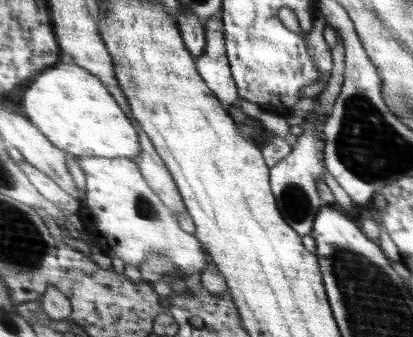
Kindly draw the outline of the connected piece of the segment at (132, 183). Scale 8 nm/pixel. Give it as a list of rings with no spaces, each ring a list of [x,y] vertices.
[[[78,156],[76,161],[87,175],[83,203],[76,213],[101,252],[137,267],[152,256],[162,256],[186,276],[206,268],[200,240],[178,226],[176,216],[168,212],[168,207],[151,190],[135,161],[96,156]]]

